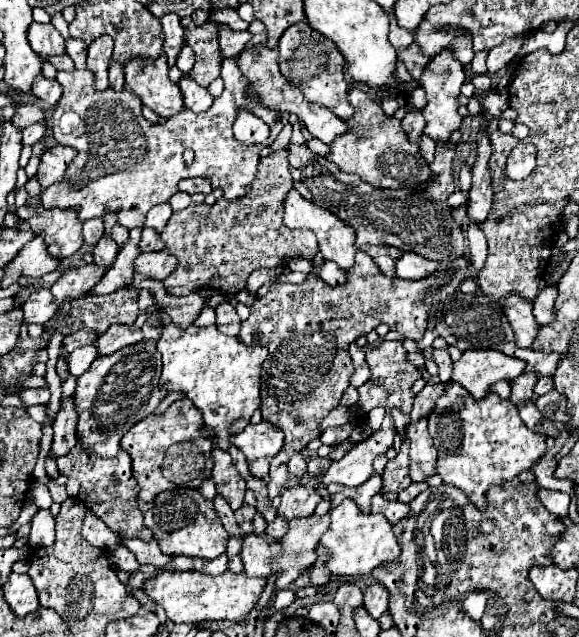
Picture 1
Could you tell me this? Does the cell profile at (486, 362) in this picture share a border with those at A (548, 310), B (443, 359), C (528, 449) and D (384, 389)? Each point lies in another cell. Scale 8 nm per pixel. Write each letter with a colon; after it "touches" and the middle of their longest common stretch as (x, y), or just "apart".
A: apart
B: touches (452, 371)
C: touches (467, 391)
D: apart

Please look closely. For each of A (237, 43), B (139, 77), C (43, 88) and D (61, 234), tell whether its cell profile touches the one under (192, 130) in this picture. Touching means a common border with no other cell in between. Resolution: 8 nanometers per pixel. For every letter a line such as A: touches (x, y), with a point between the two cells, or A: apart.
A: touches (231, 55)
B: touches (134, 94)
C: touches (61, 93)
D: touches (64, 209)

